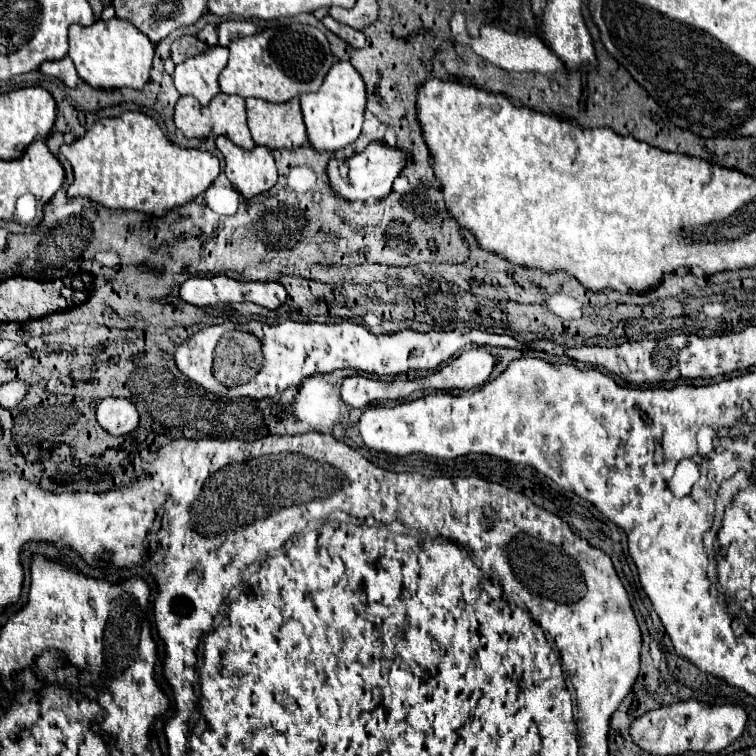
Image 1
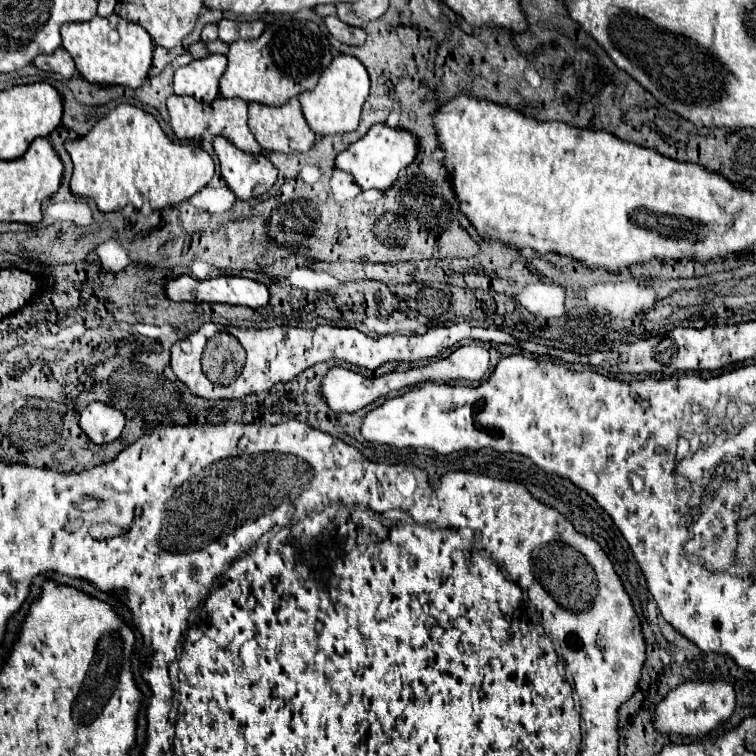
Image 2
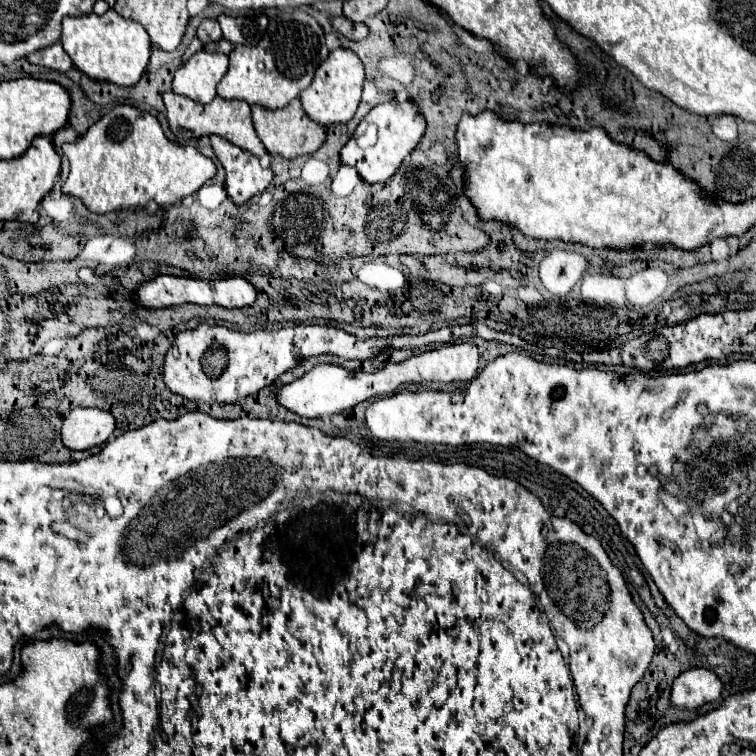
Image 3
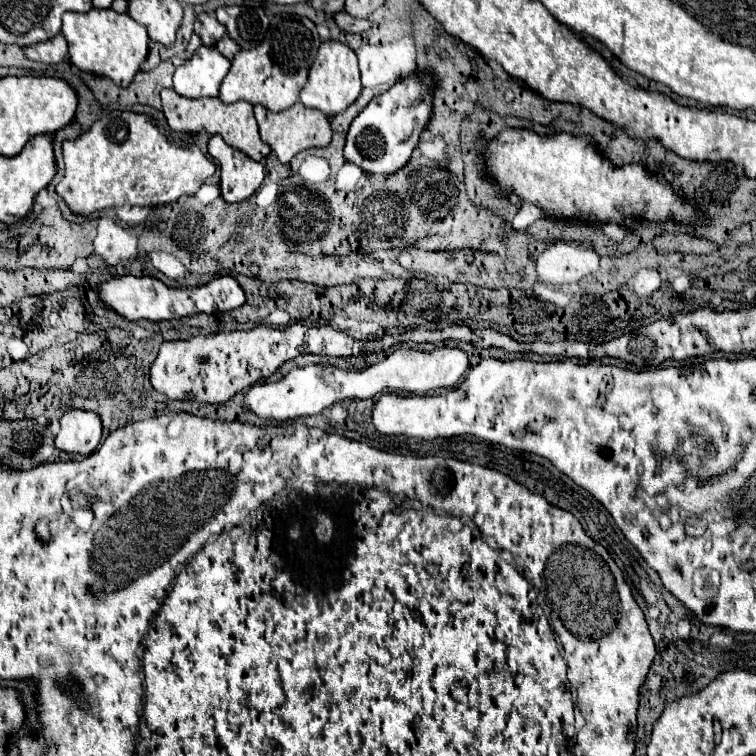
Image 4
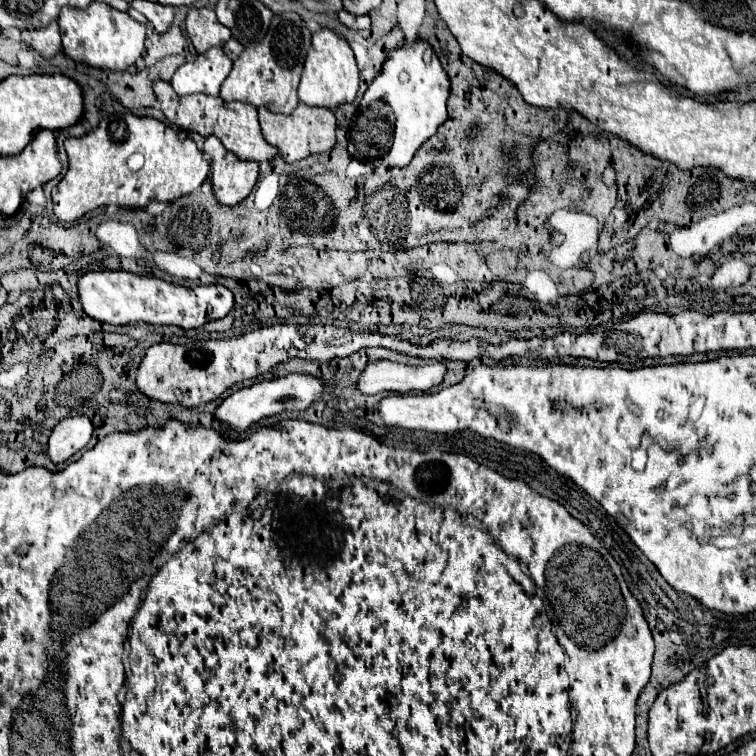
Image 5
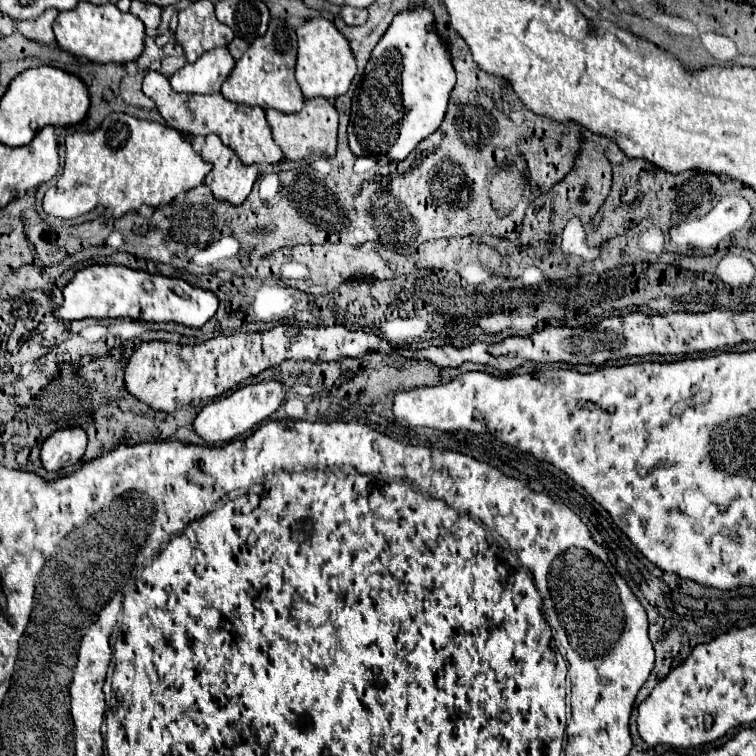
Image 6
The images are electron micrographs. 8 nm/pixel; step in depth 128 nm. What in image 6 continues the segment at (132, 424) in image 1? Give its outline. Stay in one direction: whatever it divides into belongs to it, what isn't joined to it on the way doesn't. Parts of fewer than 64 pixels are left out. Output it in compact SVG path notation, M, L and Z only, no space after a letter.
M80 426L60 428L42 444L42 466L48 472L60 470L82 458L86 450L86 432Z

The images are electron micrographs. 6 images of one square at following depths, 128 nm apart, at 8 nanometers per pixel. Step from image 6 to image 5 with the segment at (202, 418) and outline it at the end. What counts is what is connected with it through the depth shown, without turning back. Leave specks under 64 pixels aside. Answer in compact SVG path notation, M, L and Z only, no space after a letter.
M288 374L270 382L256 382L252 386L246 386L242 390L232 392L216 410L216 420L228 424L234 430L246 430L250 424L280 414L280 412L304 412L308 410L324 392L328 390L328 384L322 382L318 376L312 374Z

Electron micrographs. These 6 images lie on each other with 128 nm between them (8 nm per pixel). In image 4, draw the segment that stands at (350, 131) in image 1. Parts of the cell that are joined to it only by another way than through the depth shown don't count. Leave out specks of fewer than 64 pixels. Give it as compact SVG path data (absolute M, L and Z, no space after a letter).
M328 40L322 42L318 56L310 68L310 76L306 86L300 92L300 102L308 108L320 110L326 116L336 116L342 114L358 96L360 96L360 70L358 70L358 58L354 50L350 50L346 44Z

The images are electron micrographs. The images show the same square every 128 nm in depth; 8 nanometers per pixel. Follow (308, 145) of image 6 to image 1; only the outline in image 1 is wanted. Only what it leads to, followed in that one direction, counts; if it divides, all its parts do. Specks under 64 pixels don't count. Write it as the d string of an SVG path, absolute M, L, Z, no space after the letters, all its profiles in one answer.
M246 98L248 128L260 146L298 148L306 142L306 128L300 112L300 100L292 98L282 104Z

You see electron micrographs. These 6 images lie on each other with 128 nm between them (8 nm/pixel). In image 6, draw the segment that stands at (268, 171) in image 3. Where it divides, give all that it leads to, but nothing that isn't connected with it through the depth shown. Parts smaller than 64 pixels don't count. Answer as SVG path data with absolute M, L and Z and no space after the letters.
M214 134L206 136L206 144L200 156L212 164L210 180L206 178L206 184L210 184L214 198L230 202L234 206L242 204L258 178L256 164L244 166L238 156Z

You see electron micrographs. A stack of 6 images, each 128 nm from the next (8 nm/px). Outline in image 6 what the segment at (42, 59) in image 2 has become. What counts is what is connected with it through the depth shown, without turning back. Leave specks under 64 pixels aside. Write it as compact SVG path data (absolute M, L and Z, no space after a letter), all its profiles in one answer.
M48 10L40 16L40 20L38 18L36 20L22 20L16 24L16 28L24 36L28 36L30 40L50 46L50 44L56 44L54 32L52 32L52 24L54 24L56 16L58 16L58 10Z

